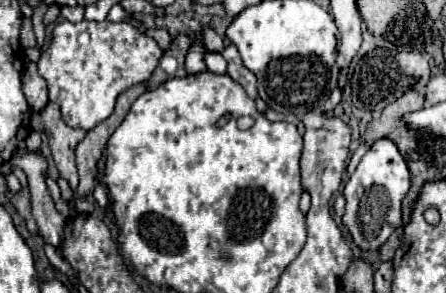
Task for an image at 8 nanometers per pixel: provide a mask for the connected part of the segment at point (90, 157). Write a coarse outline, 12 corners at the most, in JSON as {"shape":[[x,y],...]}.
{"shape":[[133,86],[117,98],[115,112],[75,150],[79,196],[93,194],[99,162],[113,130],[145,90]]}

